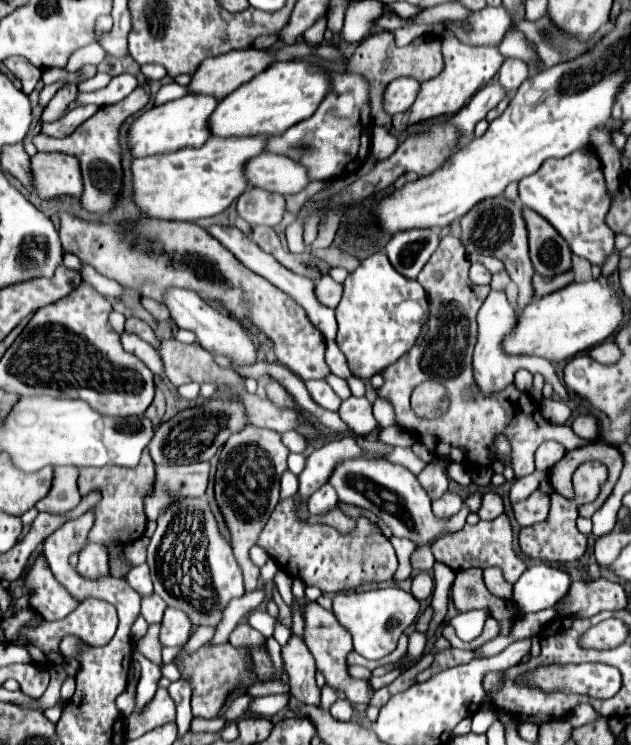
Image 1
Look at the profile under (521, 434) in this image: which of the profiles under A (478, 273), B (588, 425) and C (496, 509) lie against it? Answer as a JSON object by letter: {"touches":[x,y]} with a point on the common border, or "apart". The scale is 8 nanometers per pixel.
{"A":{"touches":[472,280]},"B":{"touches":[582,437]},"C":"apart"}

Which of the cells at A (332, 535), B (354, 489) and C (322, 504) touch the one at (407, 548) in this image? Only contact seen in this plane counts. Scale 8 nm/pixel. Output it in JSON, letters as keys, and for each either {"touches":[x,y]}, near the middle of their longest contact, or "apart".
{"A":{"touches":[396,557]},"B":{"touches":[405,538]},"C":"apart"}

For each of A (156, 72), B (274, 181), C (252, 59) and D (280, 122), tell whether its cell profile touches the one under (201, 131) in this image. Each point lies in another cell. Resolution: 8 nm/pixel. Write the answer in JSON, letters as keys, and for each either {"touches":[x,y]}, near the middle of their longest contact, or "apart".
{"A":"apart","B":"apart","C":{"touches":[205,95]},"D":{"touches":[209,118]}}

